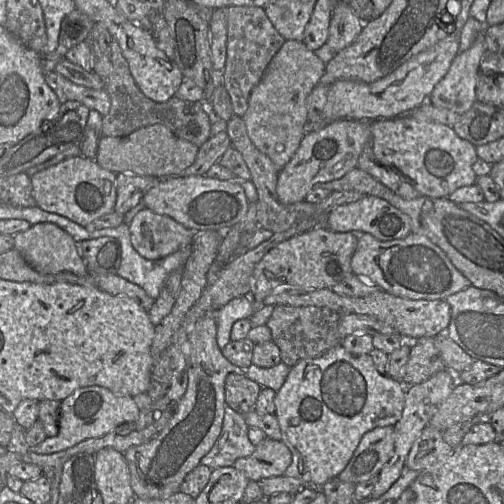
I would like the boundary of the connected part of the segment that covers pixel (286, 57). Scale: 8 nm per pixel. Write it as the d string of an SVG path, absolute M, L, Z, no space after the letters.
M286 40L250 93L248 108L242 116L248 136L256 148L271 159L278 171L289 162L307 131L307 98L319 83L325 69L326 64L303 41Z

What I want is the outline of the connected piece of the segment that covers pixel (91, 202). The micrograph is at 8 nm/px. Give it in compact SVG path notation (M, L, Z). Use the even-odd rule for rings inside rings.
M82 155L69 157L30 177L31 193L36 206L87 226L114 209L116 201L116 174L101 168L95 159Z

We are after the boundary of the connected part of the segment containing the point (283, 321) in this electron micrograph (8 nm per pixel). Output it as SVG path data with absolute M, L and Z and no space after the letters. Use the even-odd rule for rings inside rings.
M276 305L266 325L271 331L272 341L280 350L281 362L291 368L302 360L320 357L341 345L340 316L323 307Z

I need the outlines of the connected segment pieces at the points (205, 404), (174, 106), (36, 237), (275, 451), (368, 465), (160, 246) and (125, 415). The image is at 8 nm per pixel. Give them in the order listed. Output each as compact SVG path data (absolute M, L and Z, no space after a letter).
M208 313L197 321L184 343L184 355L187 360L187 389L169 423L154 439L124 452L131 487L135 496L142 499L165 499L180 492L179 487L186 475L201 464L201 459L221 433L227 375L247 375L246 370L224 357L217 344L217 313Z
M116 40L111 42L112 70L106 80L106 91L110 97L109 112L102 117L102 135L123 137L153 124L166 126L175 136L200 147L210 138L211 124L199 101L187 101L175 95L165 102L155 102L146 97L138 88Z
M37 223L29 229L13 235L14 249L34 269L45 274L71 272L76 275L86 275L87 265L81 255L78 244L63 229L52 223Z
M266 438L255 448L249 457L239 458L233 467L242 472L249 480L284 476L286 469L292 462L289 448L280 440Z
M393 426L377 427L365 433L338 479L357 485L378 475L394 453Z
M148 208L140 210L129 224L134 249L148 260L164 258L183 248L190 247L194 231L167 215L157 214Z
M87 386L75 390L61 401L59 432L30 448L38 454L52 454L68 449L84 440L102 437L118 426L138 420L140 409L133 397L118 395L101 386Z

